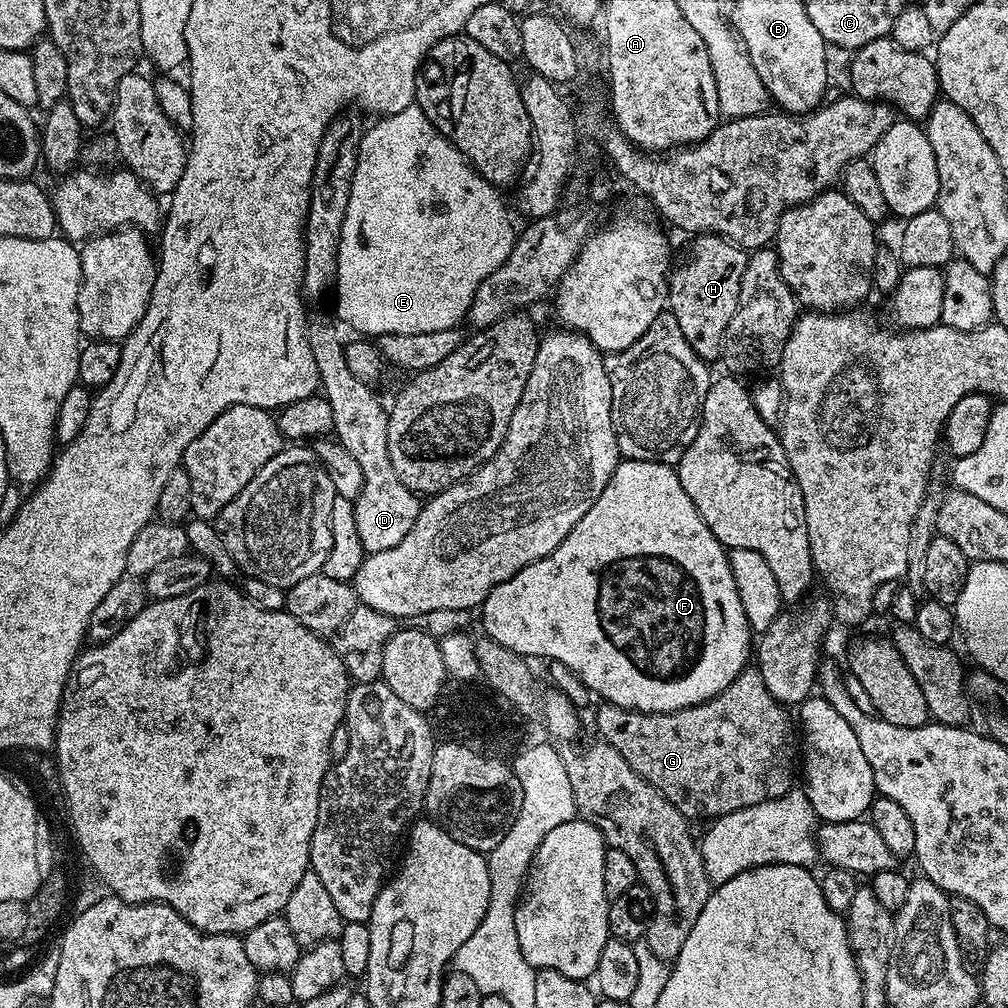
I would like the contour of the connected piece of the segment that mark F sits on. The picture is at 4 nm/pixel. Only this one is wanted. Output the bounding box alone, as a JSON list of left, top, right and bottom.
[478,459,754,712]

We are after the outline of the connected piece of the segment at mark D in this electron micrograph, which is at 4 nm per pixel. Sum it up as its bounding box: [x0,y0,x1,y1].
[308,315,422,553]

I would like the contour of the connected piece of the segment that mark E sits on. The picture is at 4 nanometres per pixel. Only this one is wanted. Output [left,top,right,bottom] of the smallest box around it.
[334,103,514,338]

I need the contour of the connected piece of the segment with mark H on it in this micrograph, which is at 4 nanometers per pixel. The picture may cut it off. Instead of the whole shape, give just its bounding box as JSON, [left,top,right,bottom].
[667,234,749,362]

